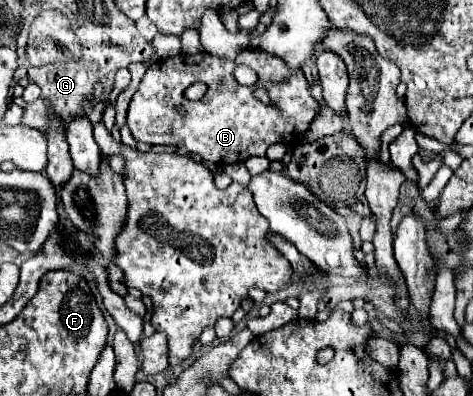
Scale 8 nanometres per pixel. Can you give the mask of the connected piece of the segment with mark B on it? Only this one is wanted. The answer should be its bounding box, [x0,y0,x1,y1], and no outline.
[128,49,320,165]

